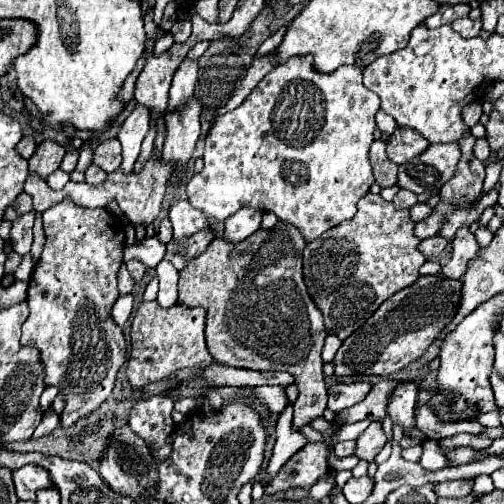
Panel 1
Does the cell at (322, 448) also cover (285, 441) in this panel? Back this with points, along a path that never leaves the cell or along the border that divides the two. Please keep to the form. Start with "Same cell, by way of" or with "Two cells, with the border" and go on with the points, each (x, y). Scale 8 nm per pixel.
Two cells, with the border (265, 485), (278, 475), (292, 455), (295, 455), (306, 443), (309, 443)

